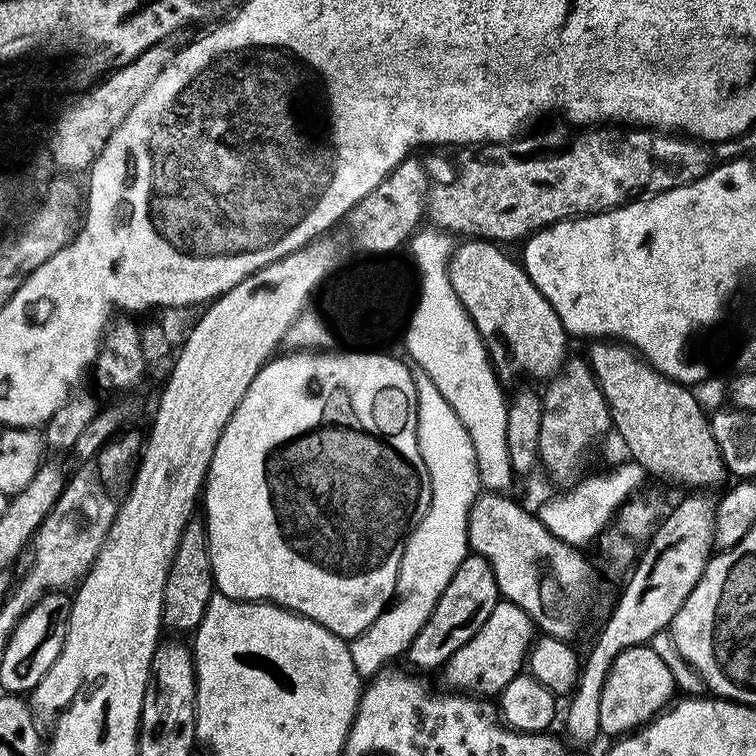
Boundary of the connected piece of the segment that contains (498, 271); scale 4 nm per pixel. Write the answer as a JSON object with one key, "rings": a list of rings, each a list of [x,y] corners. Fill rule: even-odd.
{"rings":[[[468,238],[457,243],[452,250],[452,257],[448,263],[448,277],[458,294],[465,309],[470,314],[472,321],[485,341],[501,344],[512,368],[516,372],[532,374],[536,380],[547,381],[556,375],[564,365],[568,348],[569,333],[565,332],[554,306],[546,302],[542,290],[530,282],[523,263],[519,259],[511,260],[503,252],[499,243],[482,240],[479,238]]]}

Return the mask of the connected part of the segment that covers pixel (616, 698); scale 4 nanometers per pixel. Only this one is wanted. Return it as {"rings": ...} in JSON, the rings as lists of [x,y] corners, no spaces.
{"rings":[[[639,644],[622,650],[614,658],[602,686],[602,703],[598,709],[601,733],[605,737],[619,738],[643,729],[673,703],[677,692],[670,666],[666,666],[666,662],[654,654],[651,646]]]}

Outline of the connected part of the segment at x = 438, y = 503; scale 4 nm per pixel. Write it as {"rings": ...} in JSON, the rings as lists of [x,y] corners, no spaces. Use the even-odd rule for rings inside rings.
{"rings":[[[417,371],[415,378],[418,446],[422,454],[422,462],[426,462],[426,470],[430,474],[432,497],[426,514],[417,522],[416,529],[408,536],[396,579],[396,594],[393,596],[391,604],[348,645],[350,659],[354,661],[354,670],[358,670],[358,674],[362,678],[375,677],[376,673],[383,670],[385,665],[396,658],[394,656],[403,657],[407,653],[408,647],[414,642],[418,630],[422,630],[422,626],[426,626],[442,590],[446,590],[446,582],[450,582],[450,578],[454,578],[454,570],[458,570],[458,566],[462,566],[462,562],[470,555],[468,519],[476,497],[482,492],[474,442],[470,440],[470,434],[466,430],[466,426],[462,424],[462,418],[458,418],[454,406],[450,406],[450,402],[446,402],[446,398],[438,390],[438,386],[434,386],[434,382],[425,372]]]}

